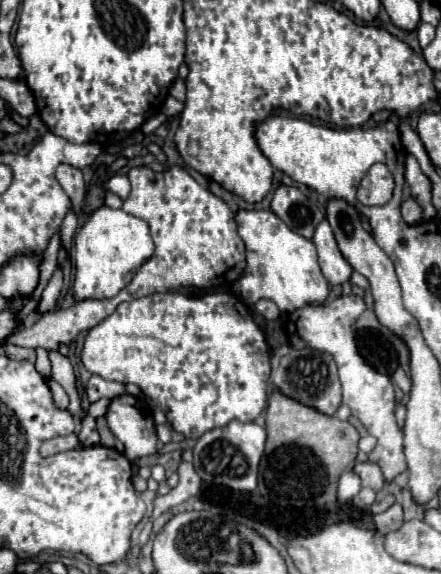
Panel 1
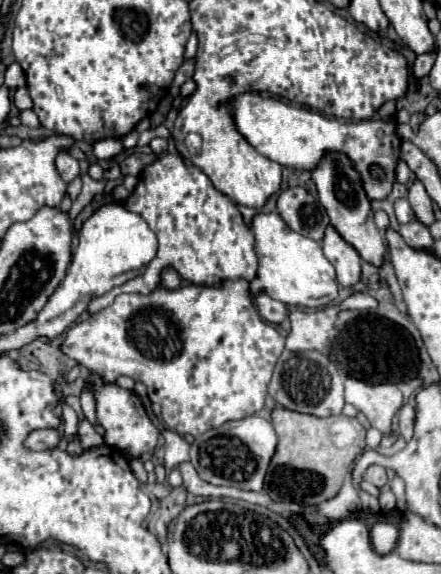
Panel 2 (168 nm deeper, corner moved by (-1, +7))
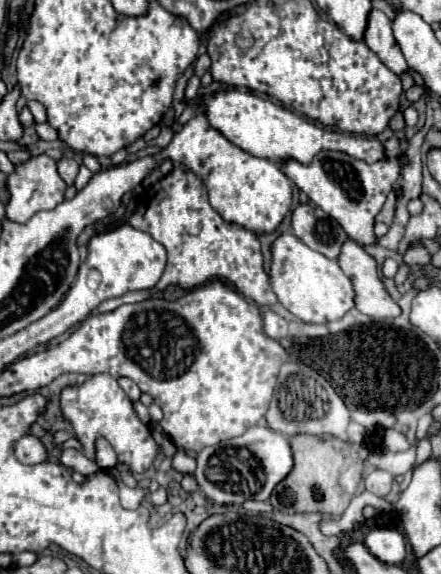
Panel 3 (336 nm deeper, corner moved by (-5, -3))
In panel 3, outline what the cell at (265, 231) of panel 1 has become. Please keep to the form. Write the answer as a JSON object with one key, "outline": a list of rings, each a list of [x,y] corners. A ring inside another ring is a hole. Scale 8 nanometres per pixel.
{"outline":[[[285,233],[273,243],[271,285],[279,303],[287,307],[303,323],[331,323],[341,319],[355,307],[355,291],[351,279],[341,271],[339,263],[327,259],[319,251],[309,249],[295,235]]]}

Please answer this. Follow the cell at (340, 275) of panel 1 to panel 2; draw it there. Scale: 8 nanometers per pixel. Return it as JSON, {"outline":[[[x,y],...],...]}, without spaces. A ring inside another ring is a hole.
{"outline":[[[329,225],[321,241],[325,257],[337,271],[337,281],[345,287],[353,287],[361,275],[361,257],[359,253],[341,239],[341,235]]]}

